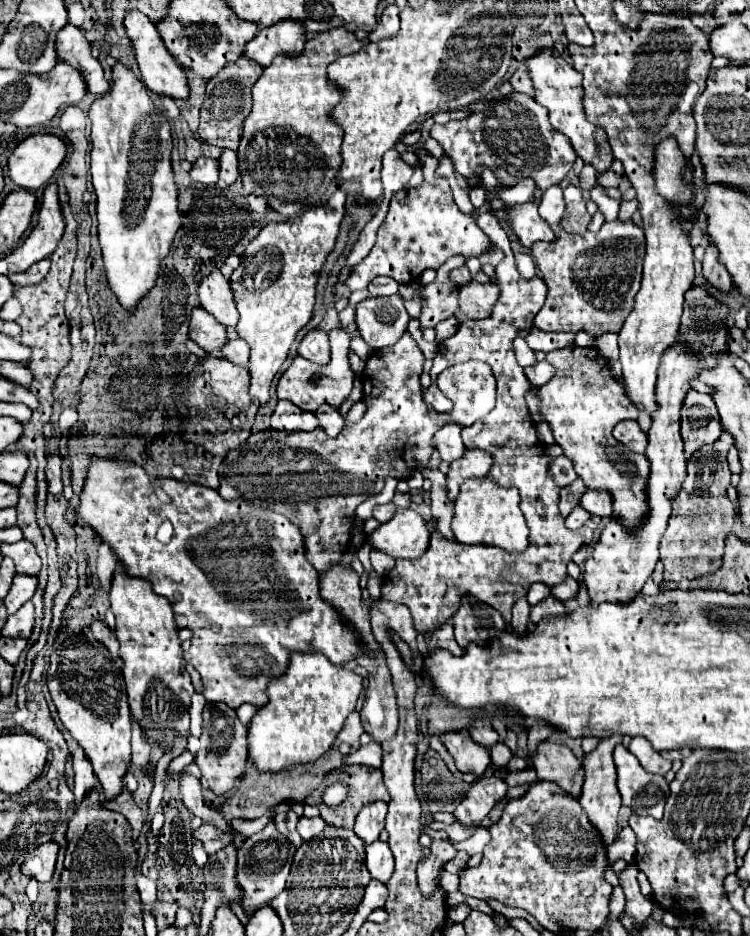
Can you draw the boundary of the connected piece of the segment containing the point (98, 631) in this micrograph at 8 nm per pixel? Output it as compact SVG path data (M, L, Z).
M94 621L94 623L90 625L90 631L92 631L92 635L94 635L102 645L108 647L108 651L110 651L114 657L118 657L118 639L116 639L114 631L112 631L106 623Z

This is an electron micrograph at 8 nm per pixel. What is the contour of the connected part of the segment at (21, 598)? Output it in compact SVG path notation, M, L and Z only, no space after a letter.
M14 575L14 583L10 593L4 597L4 607L8 609L8 613L16 613L16 609L20 609L26 601L32 599L34 591L36 591L38 579L30 577L30 575Z

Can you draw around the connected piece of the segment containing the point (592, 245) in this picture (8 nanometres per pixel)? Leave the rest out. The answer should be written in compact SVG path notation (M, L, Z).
M552 185L544 191L540 201L540 215L550 223L556 239L532 245L532 257L538 265L540 277L548 285L548 297L544 307L534 317L534 327L542 331L588 331L600 335L606 331L618 333L624 319L634 307L634 295L640 289L642 261L644 261L644 231L632 221L604 223L598 233L586 231L584 235L572 235L560 225L566 211L560 185Z

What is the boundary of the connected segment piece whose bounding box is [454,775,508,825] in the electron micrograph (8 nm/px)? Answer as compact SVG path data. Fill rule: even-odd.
M484 775L478 781L474 781L462 801L458 801L454 817L464 823L480 823L490 809L506 795L508 787L500 777L494 775Z

